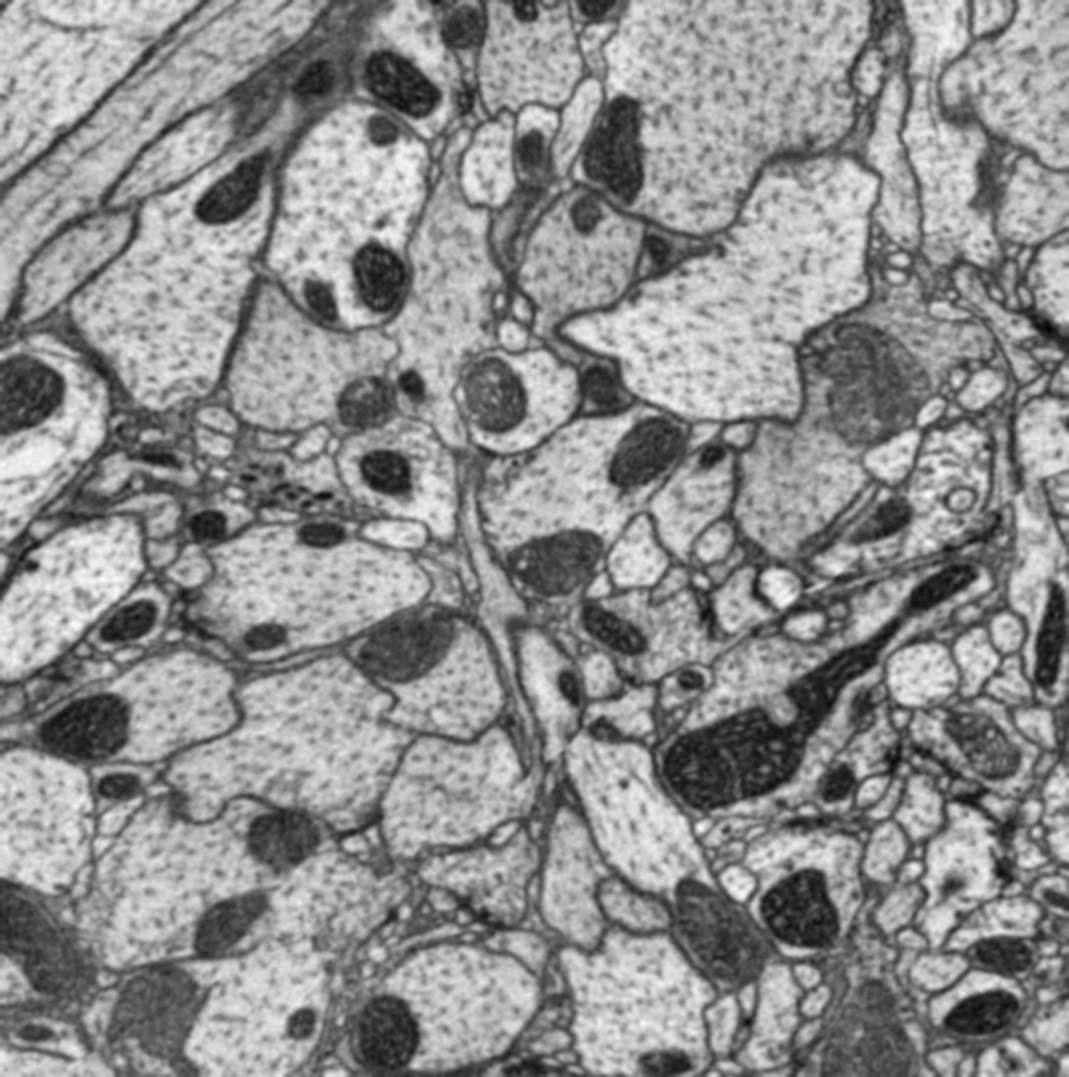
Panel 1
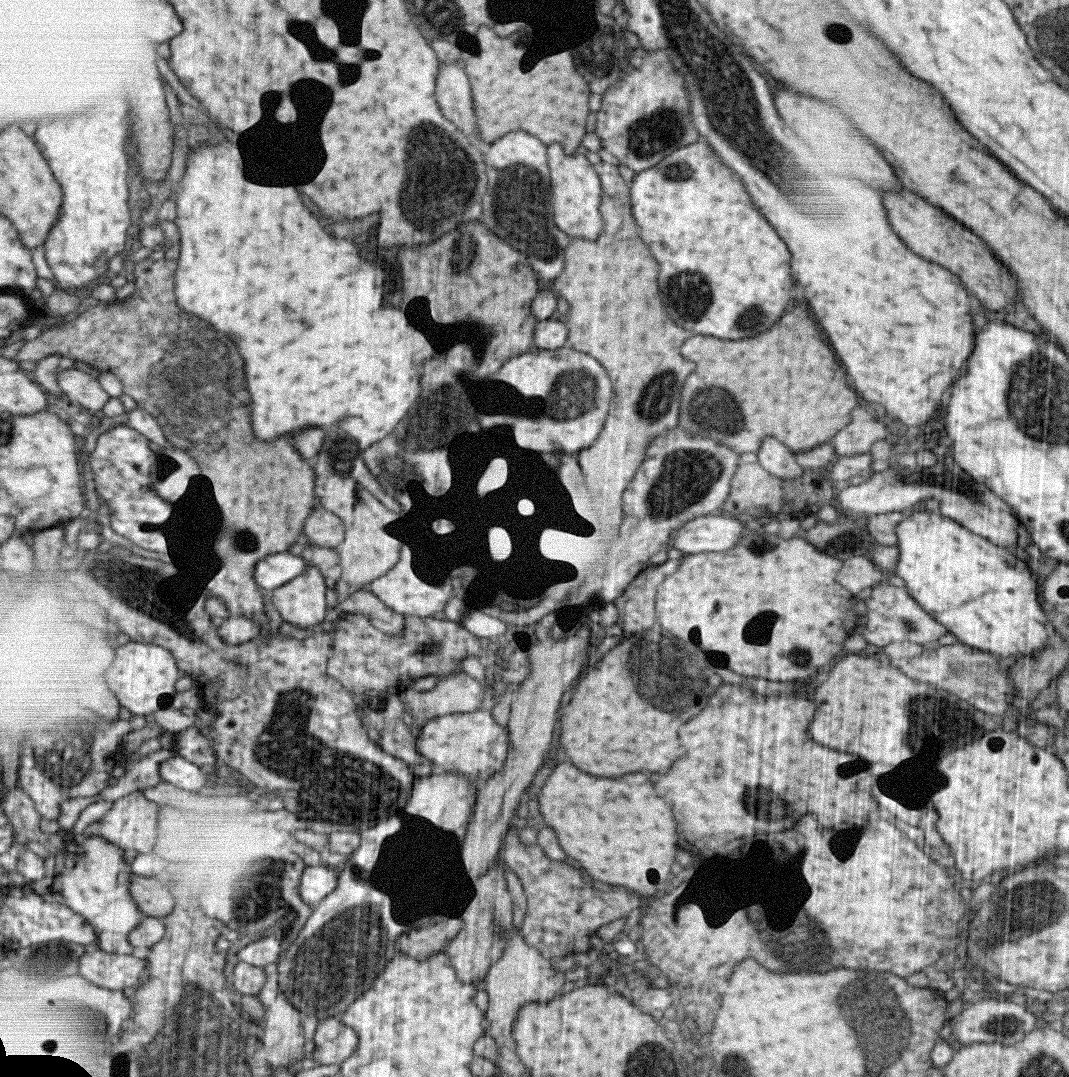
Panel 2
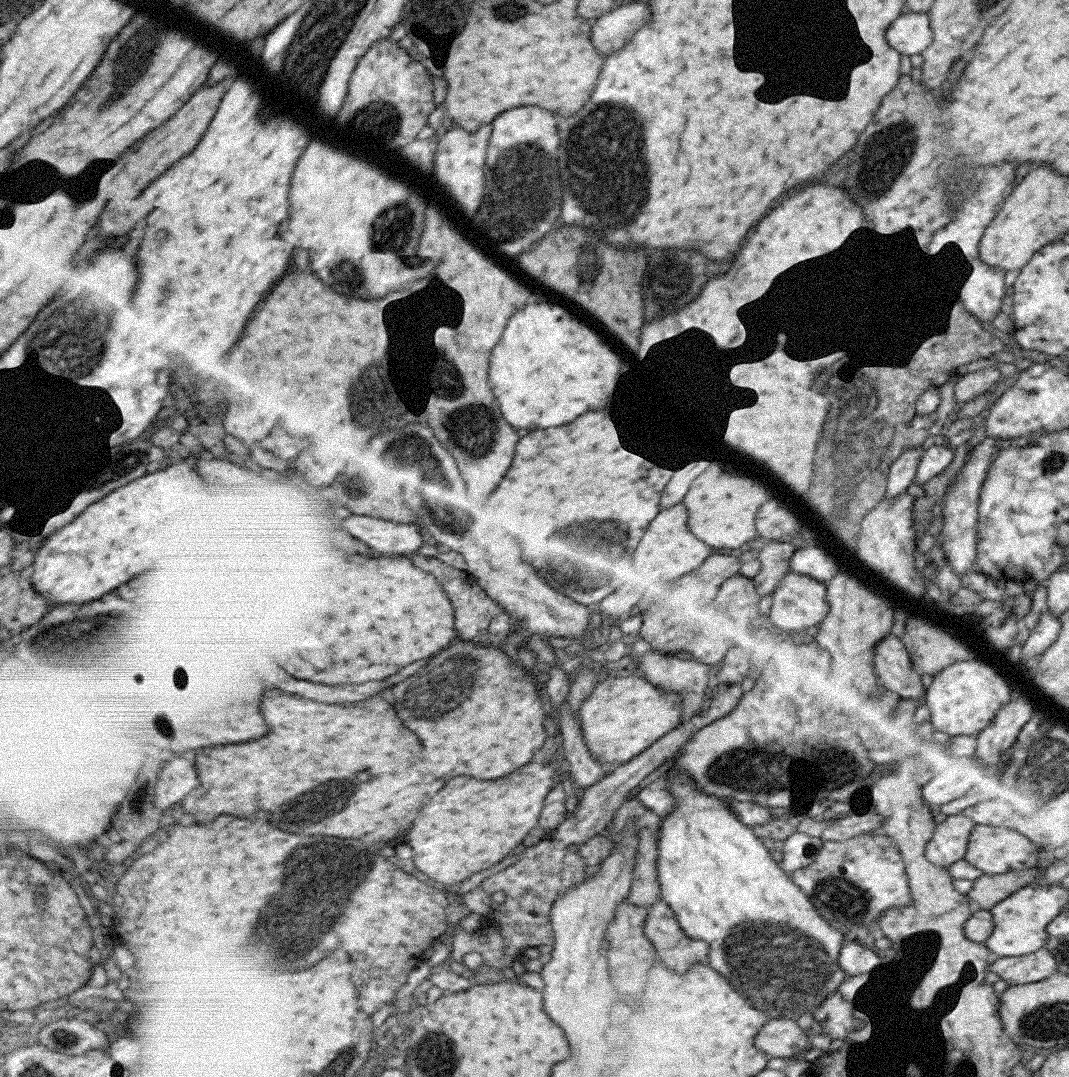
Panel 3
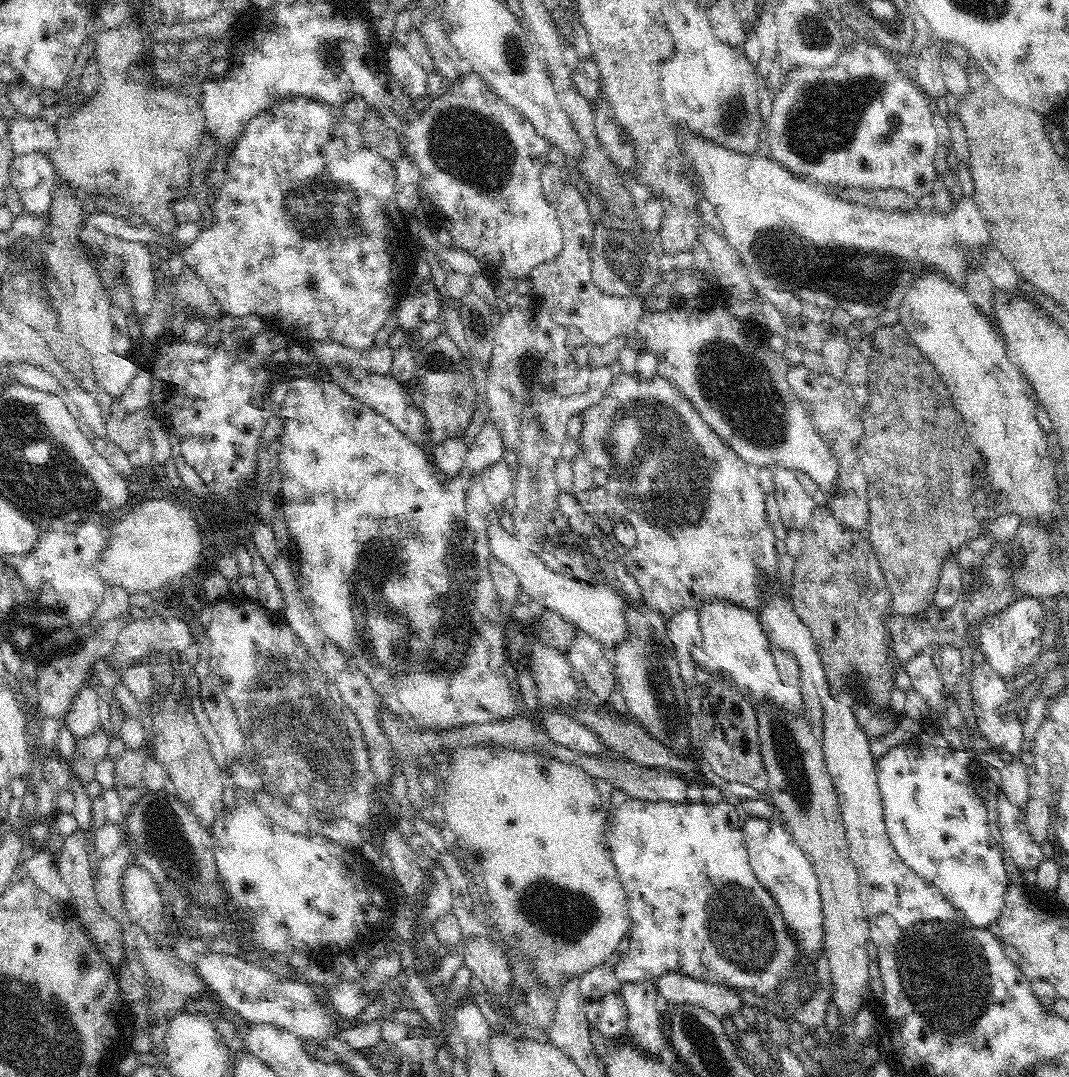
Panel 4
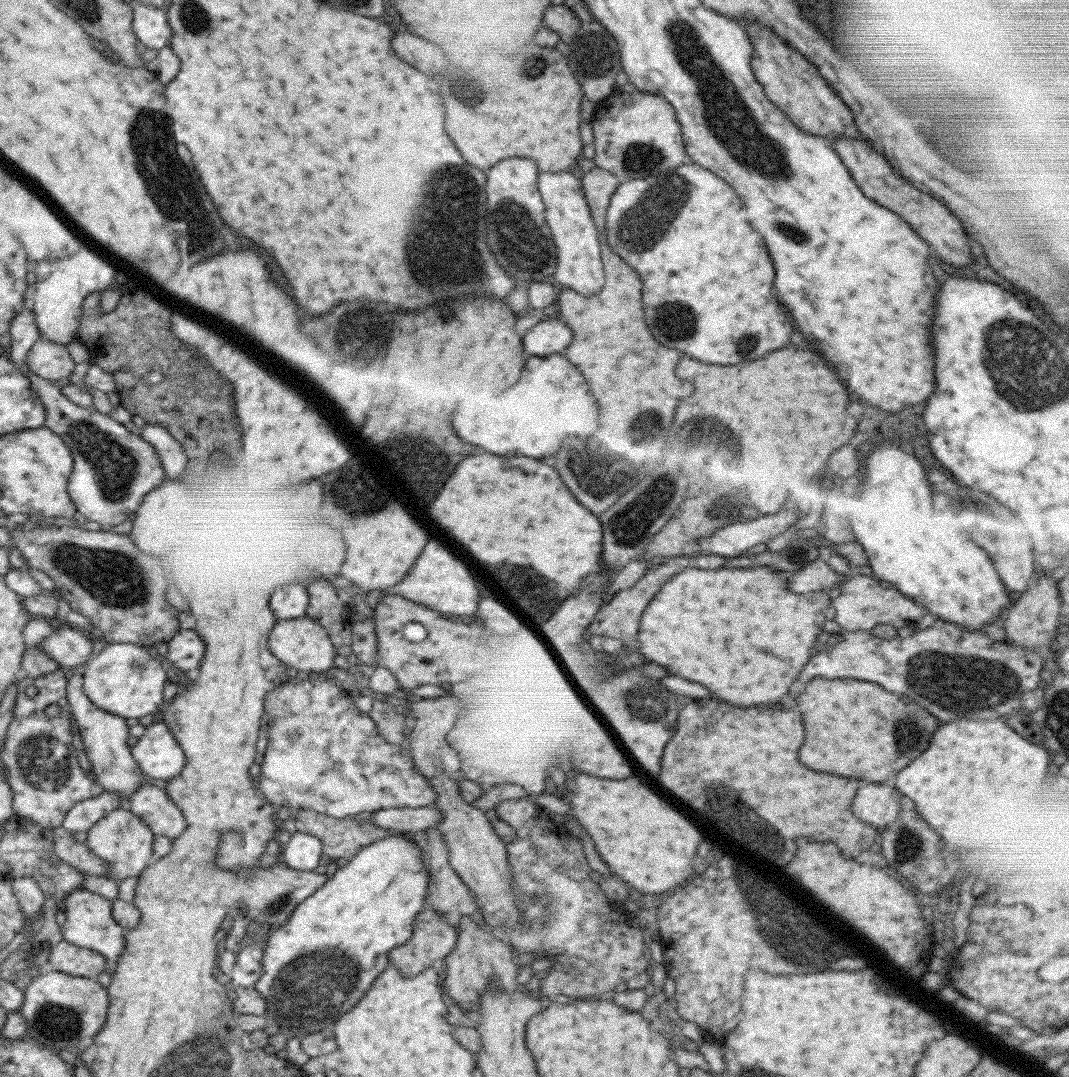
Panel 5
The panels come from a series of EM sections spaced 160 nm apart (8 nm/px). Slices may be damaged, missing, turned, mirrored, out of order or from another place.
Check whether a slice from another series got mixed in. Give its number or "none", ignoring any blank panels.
4

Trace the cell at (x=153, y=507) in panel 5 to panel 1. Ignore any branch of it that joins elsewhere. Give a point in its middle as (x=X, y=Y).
(x=891, y=460)

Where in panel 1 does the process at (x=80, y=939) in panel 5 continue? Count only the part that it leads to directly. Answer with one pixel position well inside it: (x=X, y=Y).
(x=965, y=865)

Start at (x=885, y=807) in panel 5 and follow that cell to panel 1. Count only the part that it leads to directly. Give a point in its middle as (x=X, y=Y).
(x=111, y=823)

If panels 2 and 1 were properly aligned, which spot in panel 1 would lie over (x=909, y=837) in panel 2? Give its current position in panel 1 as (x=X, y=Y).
(x=118, y=842)

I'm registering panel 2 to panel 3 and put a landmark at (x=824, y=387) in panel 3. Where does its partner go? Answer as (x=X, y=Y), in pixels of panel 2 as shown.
(x=210, y=365)

